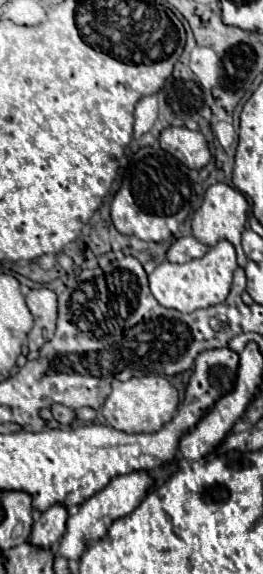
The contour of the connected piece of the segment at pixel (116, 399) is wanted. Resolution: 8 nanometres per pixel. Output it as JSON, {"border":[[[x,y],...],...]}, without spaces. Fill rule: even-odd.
{"border":[[[160,375],[132,377],[128,381],[114,381],[112,393],[108,395],[102,415],[118,431],[124,433],[156,433],[160,431],[174,415],[178,407],[178,391]]]}

